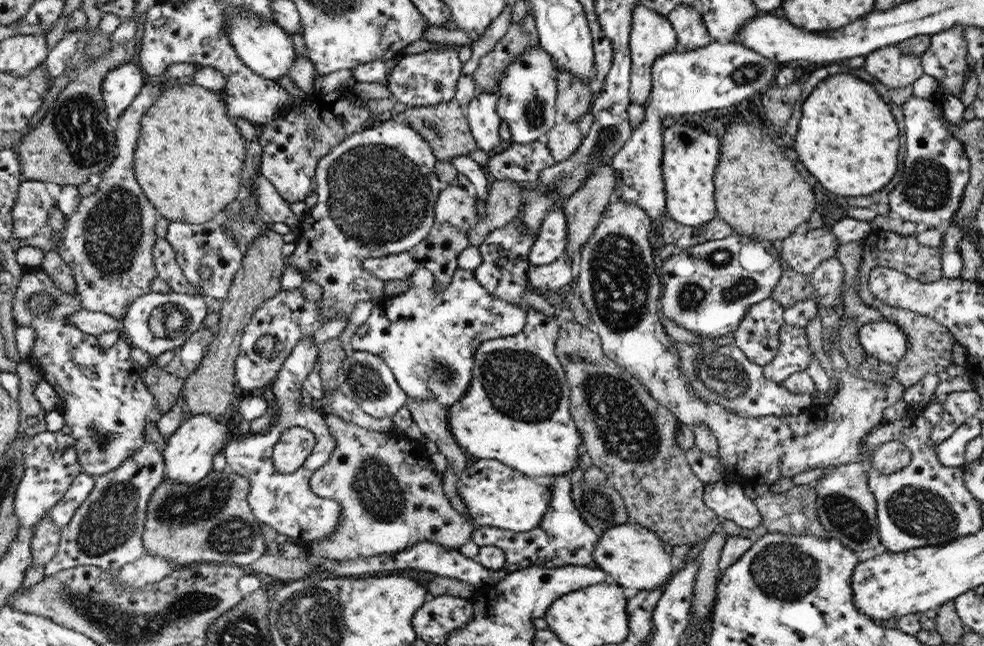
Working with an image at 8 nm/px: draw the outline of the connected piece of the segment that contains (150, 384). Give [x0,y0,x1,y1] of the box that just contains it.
[143,364,186,415]

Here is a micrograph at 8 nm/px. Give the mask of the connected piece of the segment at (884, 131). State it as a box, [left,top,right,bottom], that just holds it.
[794,74,900,196]

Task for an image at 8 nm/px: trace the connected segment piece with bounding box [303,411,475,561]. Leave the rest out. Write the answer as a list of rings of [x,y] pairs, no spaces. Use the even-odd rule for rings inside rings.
[[[336,411],[324,413],[324,418],[338,446],[330,460],[312,477],[310,489],[318,497],[332,499],[340,504],[342,512],[334,533],[304,545],[306,551],[337,561],[394,554],[404,551],[408,546],[412,547],[418,541],[428,540],[442,545],[451,554],[452,550],[460,550],[461,546],[471,539],[475,528],[450,504],[442,489],[442,474],[434,473],[430,468],[430,454],[420,437],[410,439],[402,436],[400,431],[366,429],[339,416]]]

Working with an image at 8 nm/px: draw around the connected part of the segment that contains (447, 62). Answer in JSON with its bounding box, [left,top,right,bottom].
[386,48,462,108]

